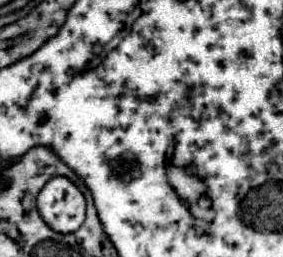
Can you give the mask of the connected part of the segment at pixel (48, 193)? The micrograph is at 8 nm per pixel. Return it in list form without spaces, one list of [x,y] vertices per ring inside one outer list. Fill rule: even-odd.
[[[53,177],[39,191],[37,209],[57,233],[73,233],[85,221],[85,197],[67,177]]]

